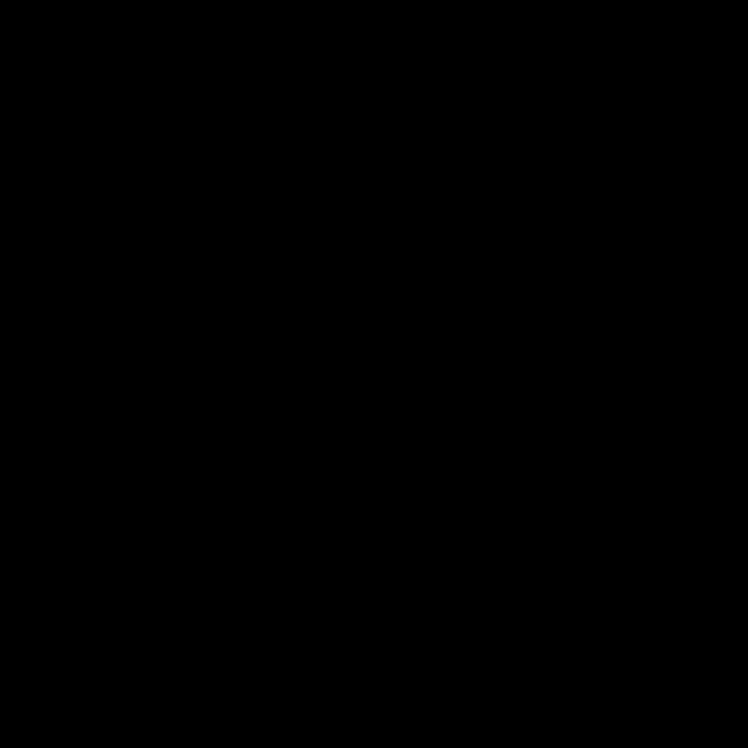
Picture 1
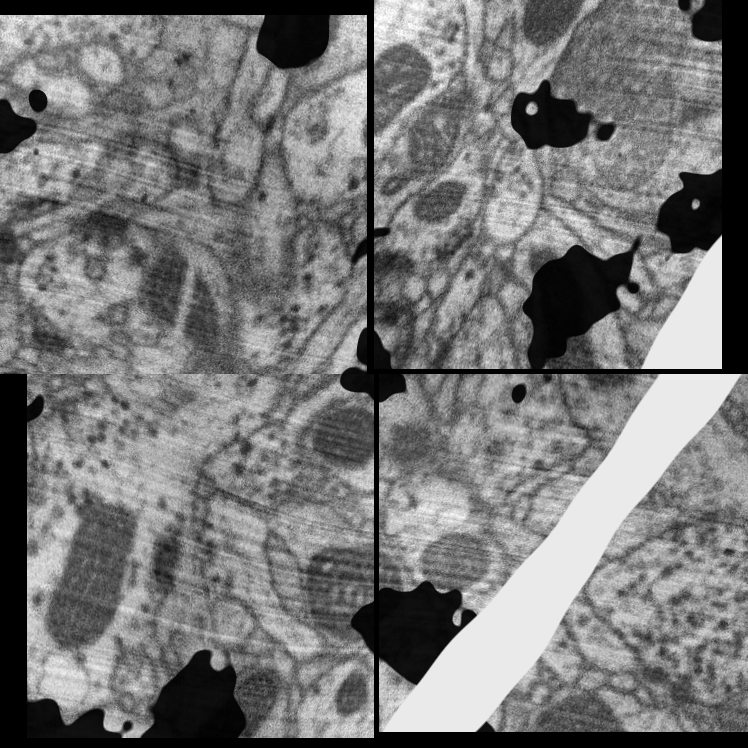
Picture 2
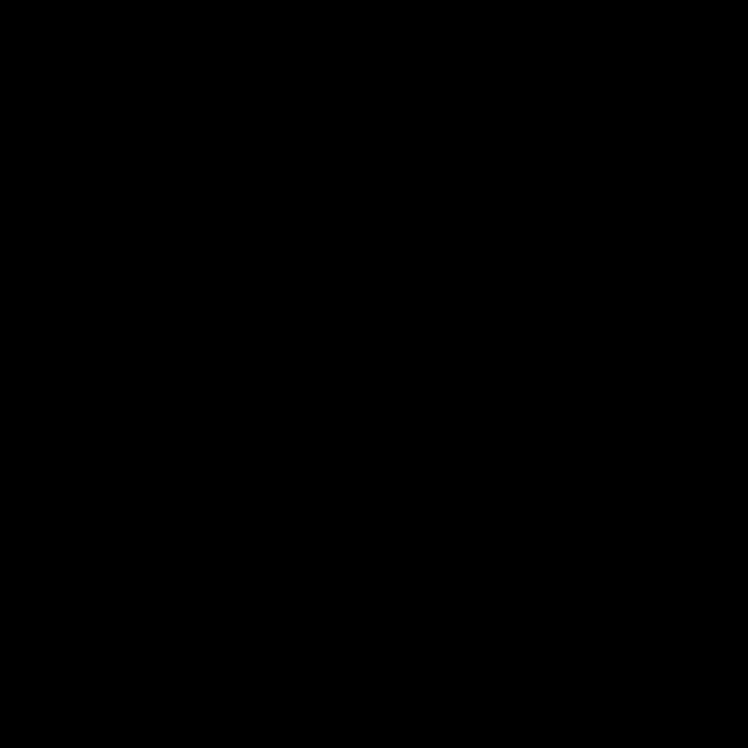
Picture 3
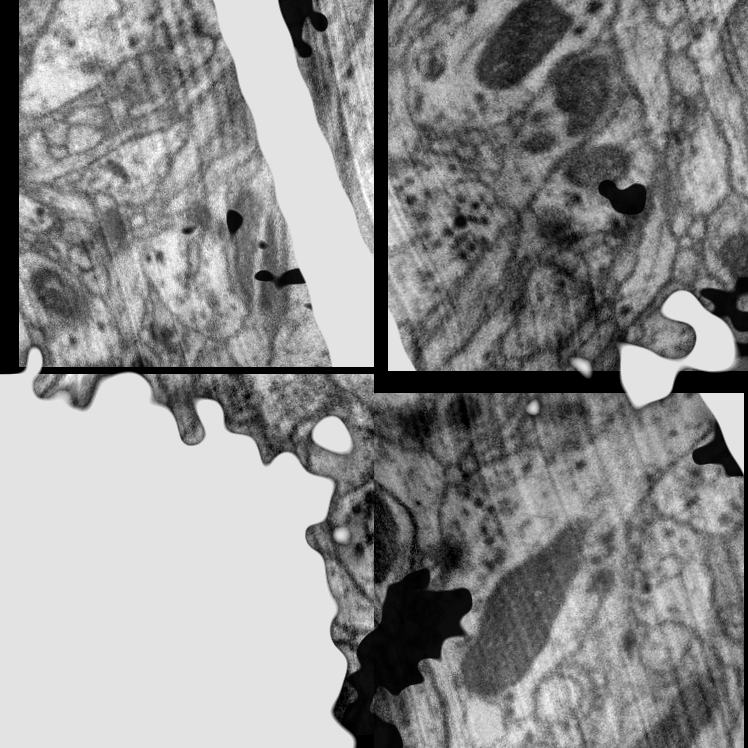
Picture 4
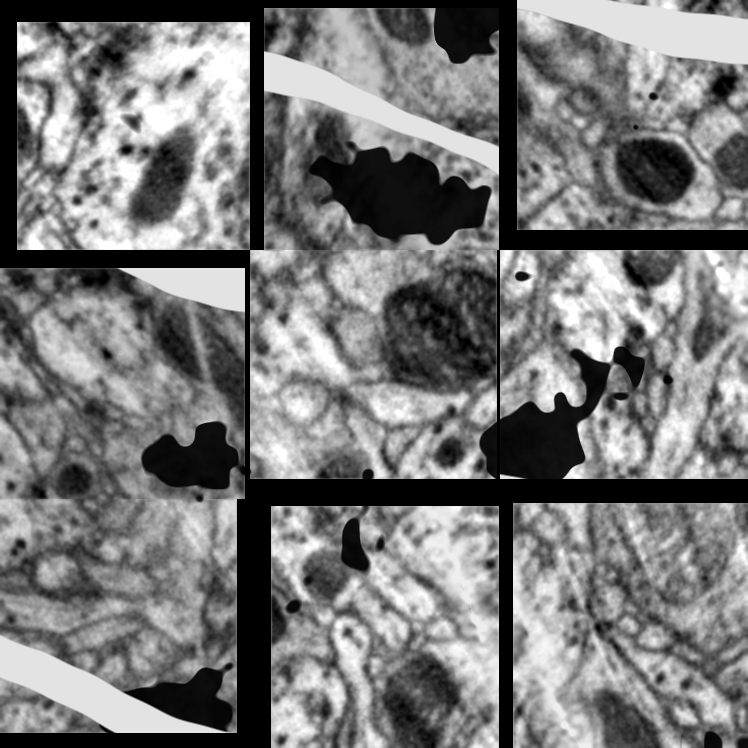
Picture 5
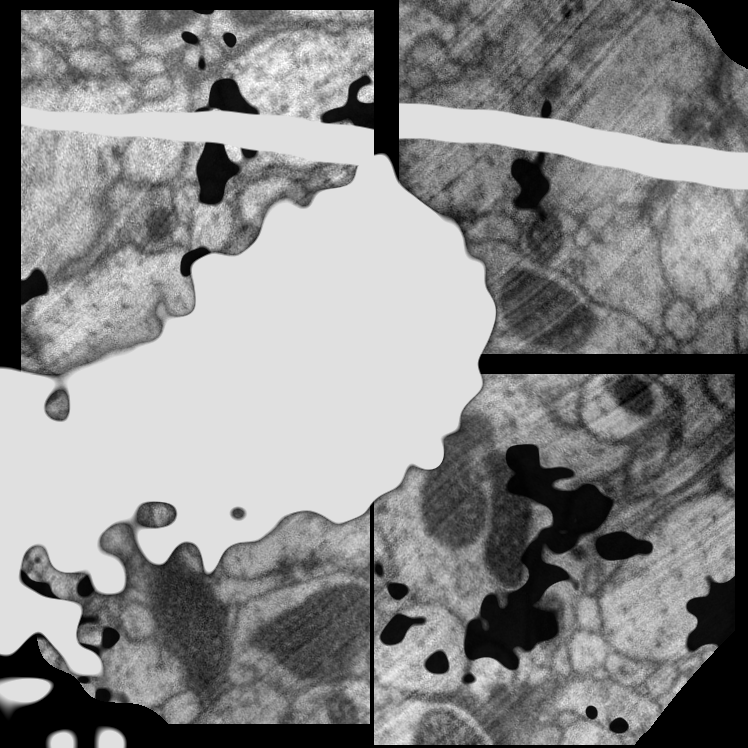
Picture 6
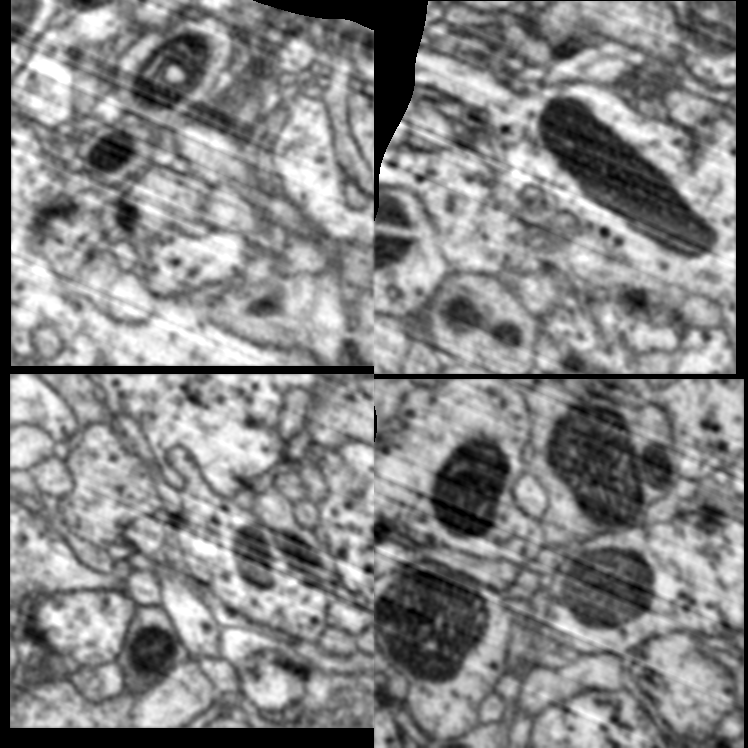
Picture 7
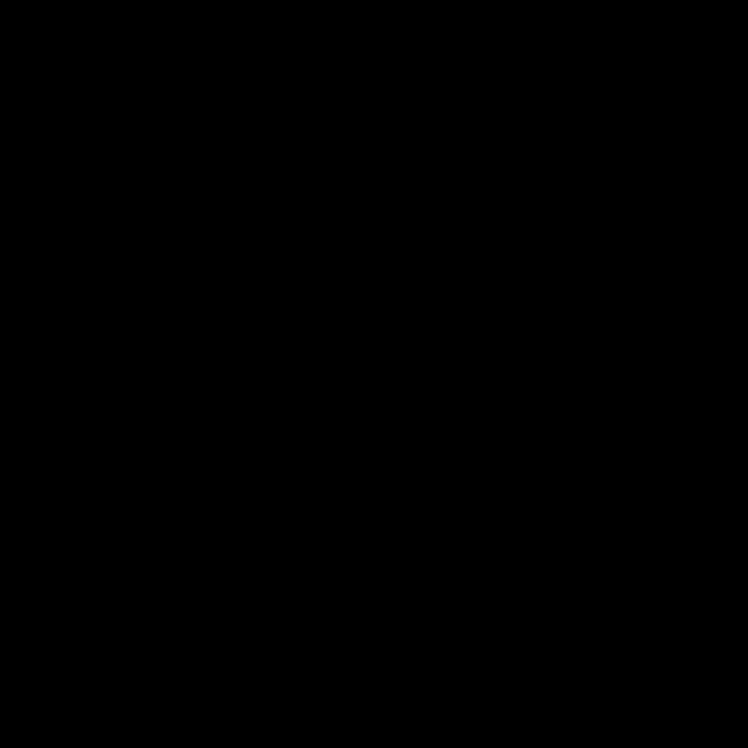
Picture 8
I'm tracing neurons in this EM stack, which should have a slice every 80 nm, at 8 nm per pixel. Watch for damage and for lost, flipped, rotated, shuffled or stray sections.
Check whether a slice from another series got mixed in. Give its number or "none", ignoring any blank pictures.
6

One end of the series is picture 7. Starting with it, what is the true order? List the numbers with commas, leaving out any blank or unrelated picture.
7, 4, 2, 5

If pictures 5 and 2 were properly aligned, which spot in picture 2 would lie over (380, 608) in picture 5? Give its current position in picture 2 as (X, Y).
(558, 644)

